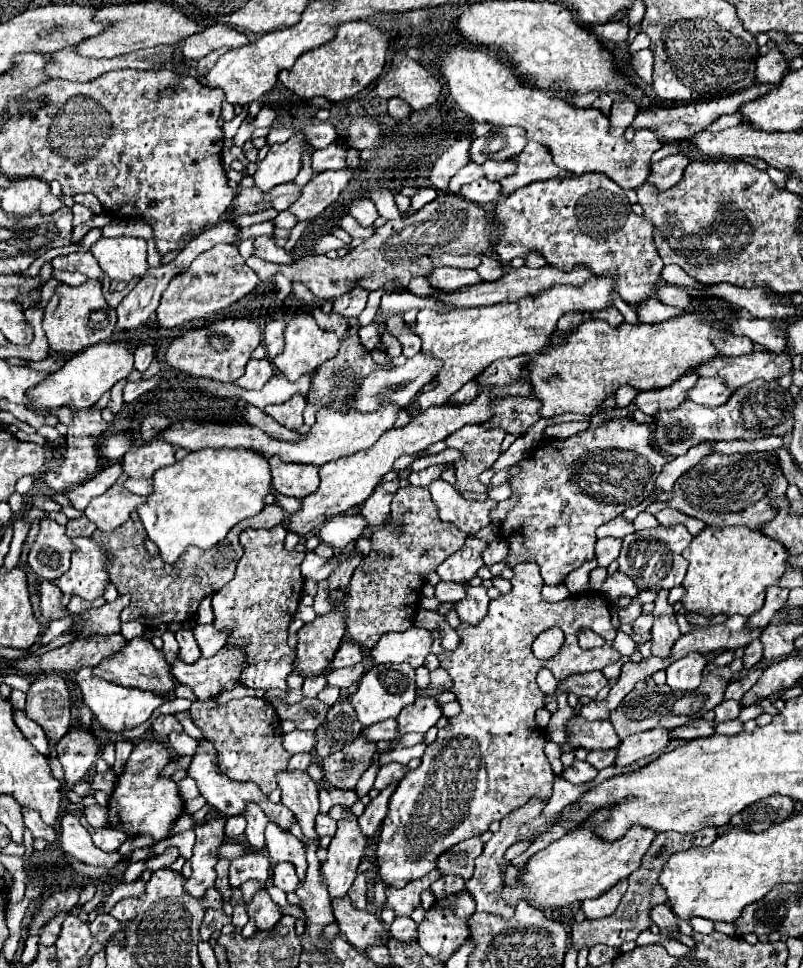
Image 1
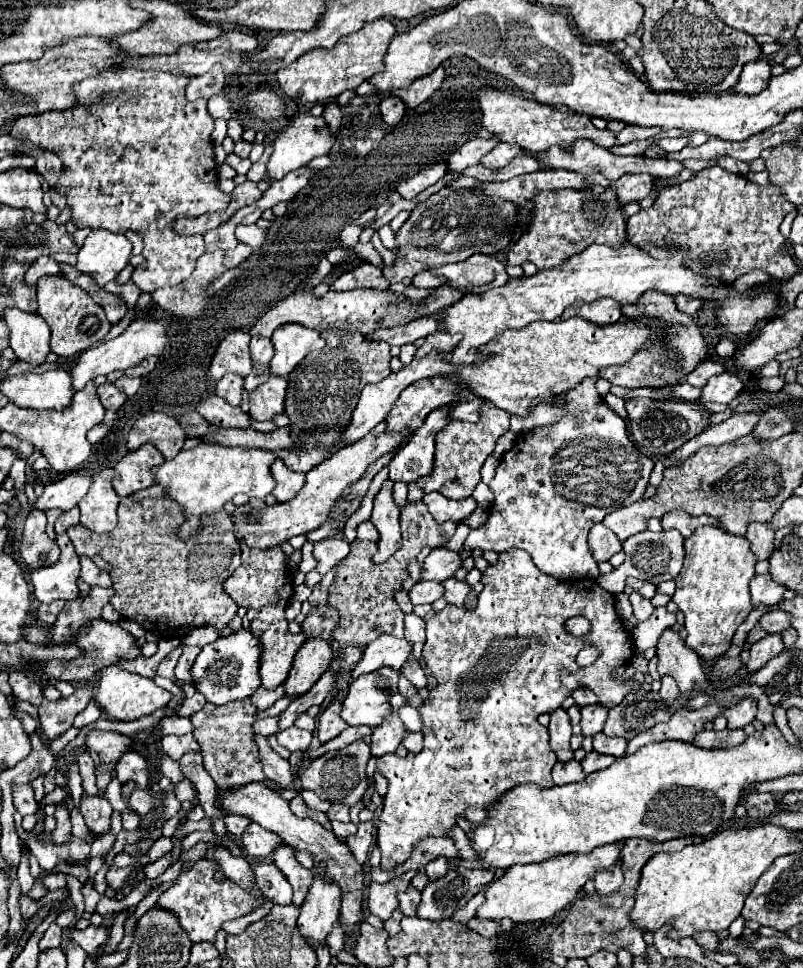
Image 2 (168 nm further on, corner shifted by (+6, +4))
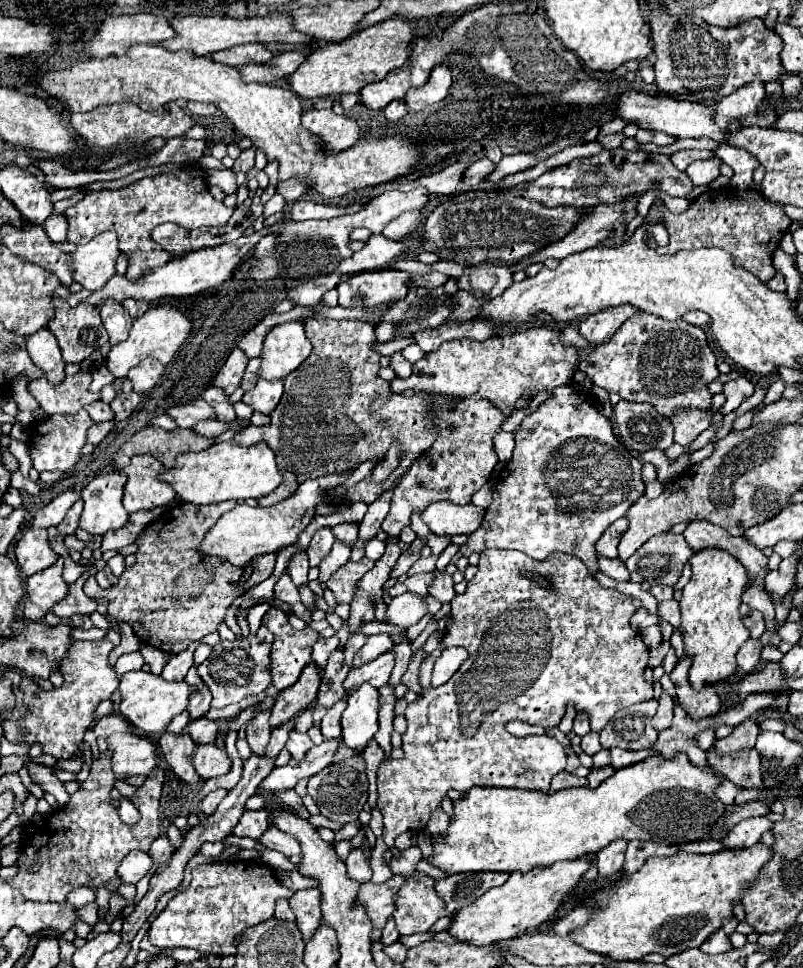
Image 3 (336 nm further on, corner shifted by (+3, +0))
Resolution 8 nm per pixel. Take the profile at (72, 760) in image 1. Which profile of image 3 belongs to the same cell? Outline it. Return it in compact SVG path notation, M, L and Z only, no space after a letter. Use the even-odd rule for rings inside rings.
M113 733L107 739L115 775L147 775L155 767L155 745L133 733Z

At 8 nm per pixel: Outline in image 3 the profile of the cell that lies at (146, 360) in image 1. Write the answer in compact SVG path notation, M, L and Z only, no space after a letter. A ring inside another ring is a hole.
M149 357L143 363L139 363L135 369L131 369L127 377L131 379L133 389L137 393L145 393L145 391L151 391L157 385L157 381L163 375L163 371L165 371L165 367L161 365L161 361Z

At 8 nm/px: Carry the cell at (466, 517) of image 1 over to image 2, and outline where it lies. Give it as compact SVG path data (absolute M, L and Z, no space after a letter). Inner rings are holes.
M428 493L428 495L424 495L422 501L428 505L428 511L432 513L436 523L444 523L444 521L460 523L478 507L478 503L472 497L454 501L454 499L440 495L440 493Z

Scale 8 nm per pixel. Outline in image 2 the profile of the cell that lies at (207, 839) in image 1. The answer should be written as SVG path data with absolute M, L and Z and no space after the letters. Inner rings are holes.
M202 859L190 871L182 873L176 879L176 883L158 899L158 907L172 911L178 917L180 927L188 933L192 943L202 943L202 941L214 943L216 933L220 931L224 921L248 915L266 903L266 897L260 895L258 887L254 887L252 891L245 891L226 877L222 881L216 881L214 875L216 875L216 865L208 859Z

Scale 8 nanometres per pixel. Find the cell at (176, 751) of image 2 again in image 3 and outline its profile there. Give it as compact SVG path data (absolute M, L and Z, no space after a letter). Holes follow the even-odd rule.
M211 743L209 745L197 745L193 755L191 755L191 763L203 779L225 775L231 769L231 759L225 753L225 749L217 749Z

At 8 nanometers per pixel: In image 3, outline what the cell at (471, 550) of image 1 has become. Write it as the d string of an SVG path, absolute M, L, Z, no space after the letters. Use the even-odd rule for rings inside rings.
M421 573L421 575L407 577L405 581L395 583L395 585L389 589L389 595L395 597L395 595L407 593L407 591L413 591L413 593L419 593L419 595L427 595L427 589L429 589L433 577L435 577L435 573Z

